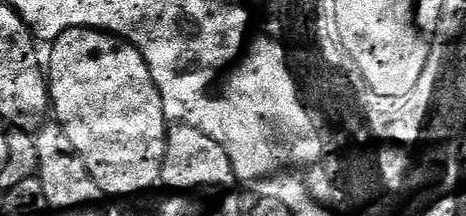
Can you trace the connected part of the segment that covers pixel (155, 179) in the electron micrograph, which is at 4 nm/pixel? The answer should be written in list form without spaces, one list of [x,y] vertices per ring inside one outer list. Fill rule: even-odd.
[[[96,28],[66,30],[58,39],[51,41],[50,48],[52,48],[52,53],[46,56],[46,79],[50,93],[51,111],[54,113],[54,116],[56,112],[55,119],[66,130],[66,135],[70,137],[70,142],[74,142],[74,146],[78,149],[78,154],[82,154],[82,162],[86,162],[90,174],[96,179],[98,186],[104,191],[104,195],[109,198],[136,196],[139,192],[146,191],[147,188],[157,187],[160,184],[160,175],[162,174],[162,166],[164,165],[170,124],[164,114],[162,94],[154,82],[152,71],[143,54],[129,40],[122,40],[118,36],[113,36],[111,32],[100,32]]]

